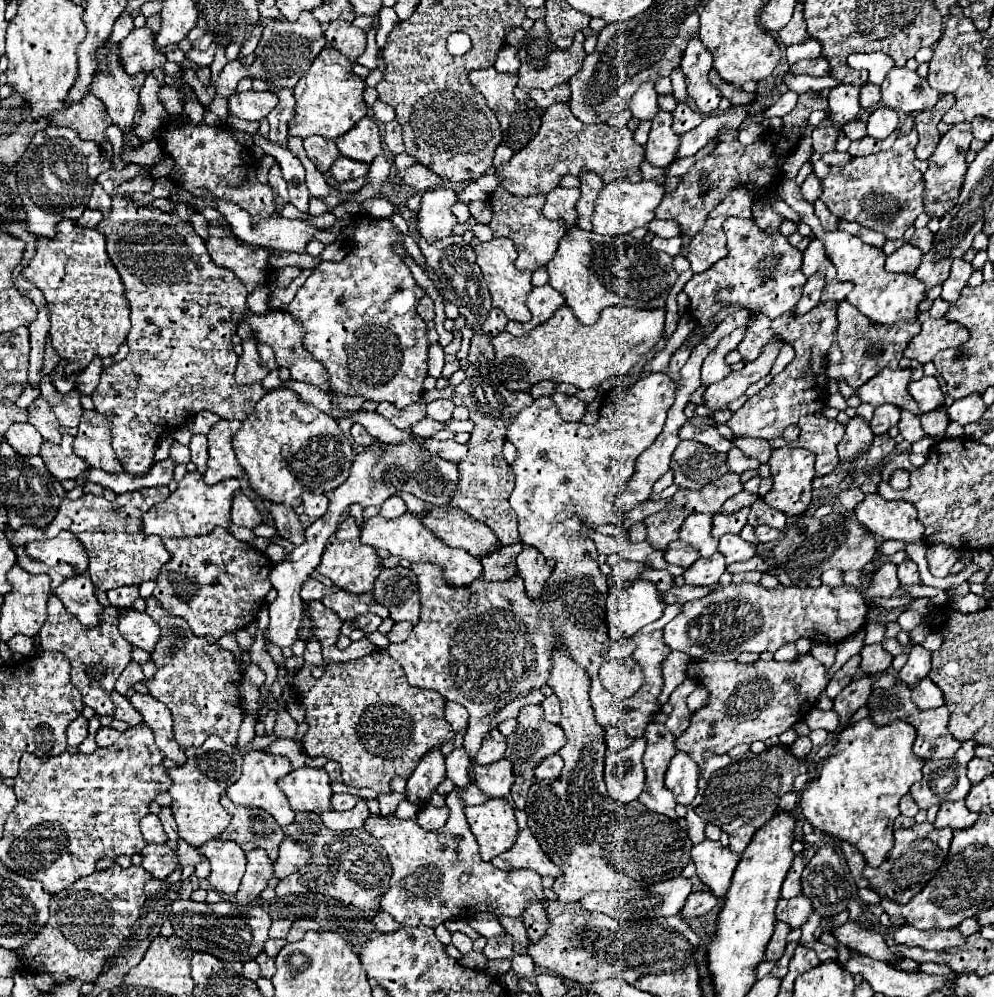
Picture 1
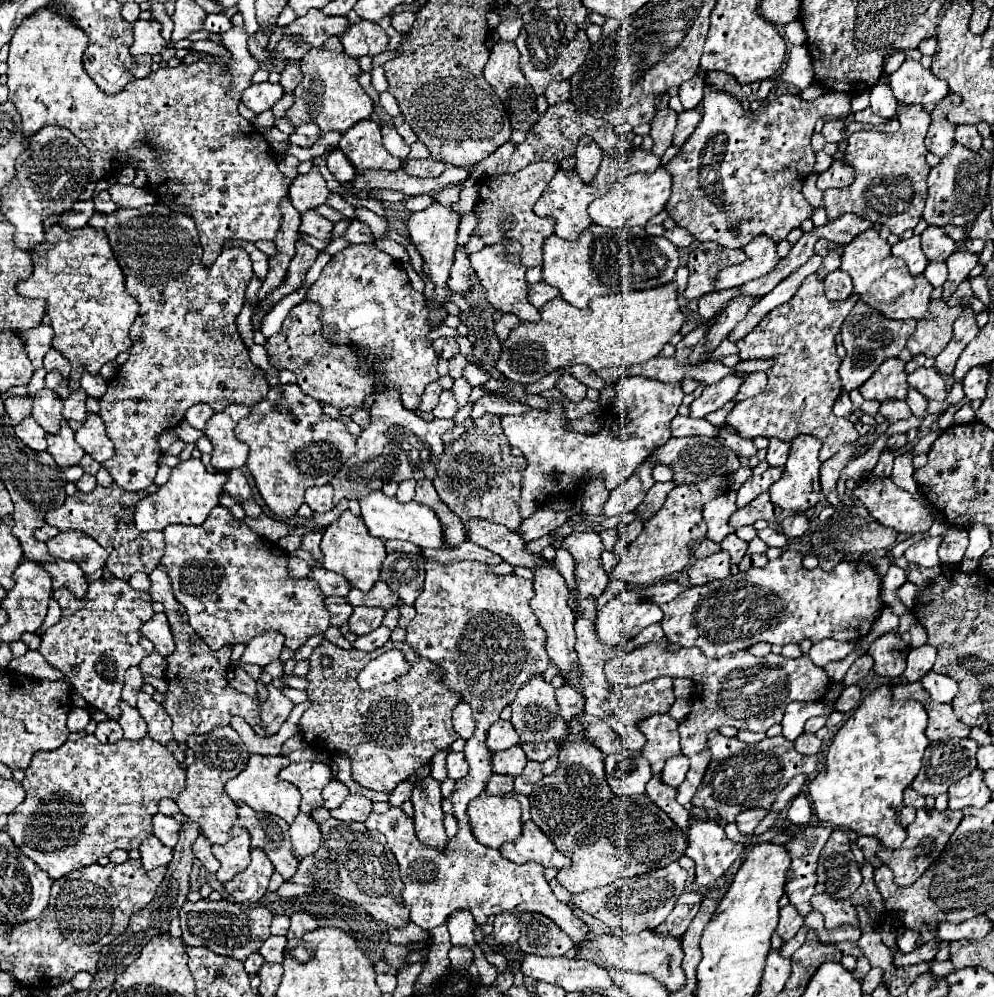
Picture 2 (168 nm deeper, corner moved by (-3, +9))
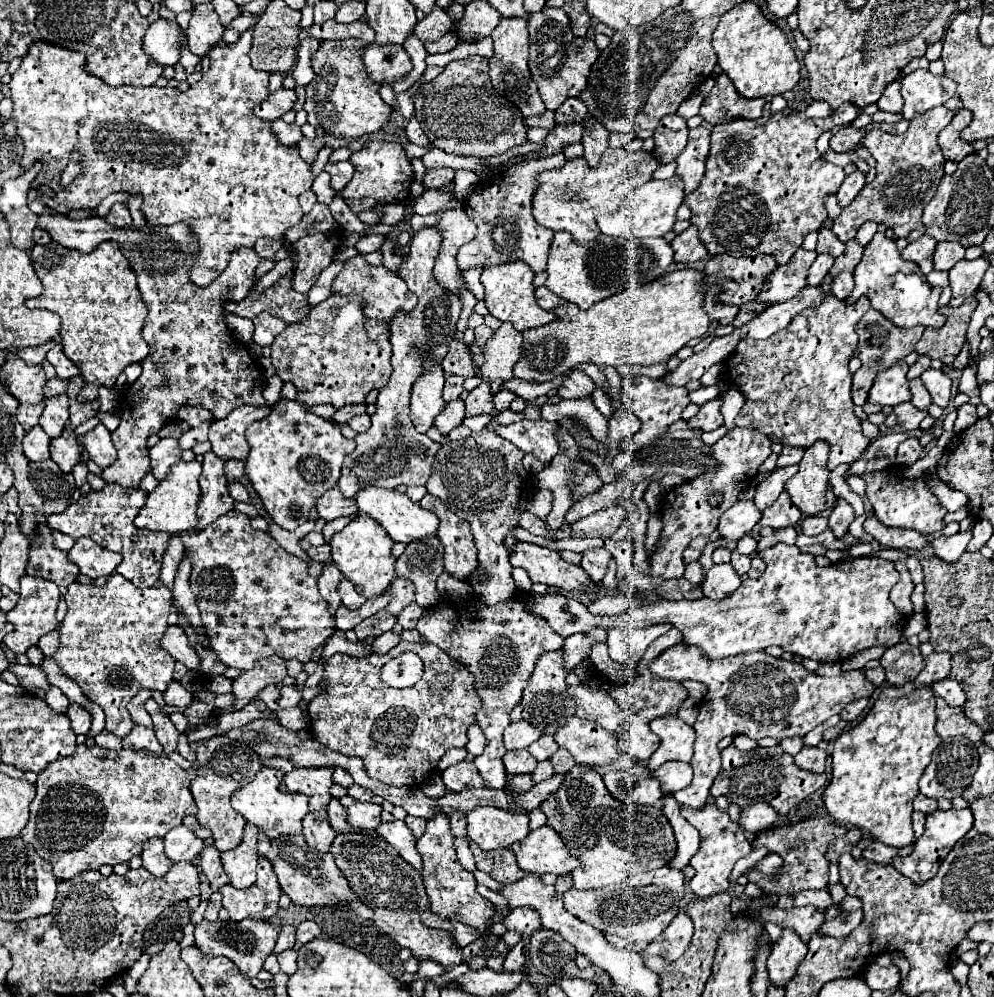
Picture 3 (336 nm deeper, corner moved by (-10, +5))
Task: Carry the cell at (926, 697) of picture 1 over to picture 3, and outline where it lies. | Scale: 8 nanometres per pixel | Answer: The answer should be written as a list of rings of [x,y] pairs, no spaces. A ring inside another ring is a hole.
[[[945,678],[941,682],[935,682],[933,684],[933,692],[937,696],[941,696],[953,708],[959,708],[959,706],[965,704],[965,692],[963,692],[961,684],[955,682],[953,678]]]

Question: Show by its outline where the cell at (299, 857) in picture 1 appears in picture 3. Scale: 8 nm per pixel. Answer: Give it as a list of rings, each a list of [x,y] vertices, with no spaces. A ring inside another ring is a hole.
[[[325,808],[317,810],[317,812],[309,812],[303,818],[303,834],[305,834],[305,840],[311,848],[321,850],[321,852],[329,852],[331,842],[335,840],[335,830],[329,824]]]

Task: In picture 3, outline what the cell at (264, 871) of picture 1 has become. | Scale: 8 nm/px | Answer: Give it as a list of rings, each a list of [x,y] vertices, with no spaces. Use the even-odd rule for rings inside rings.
[[[261,856],[257,864],[257,882],[247,890],[237,890],[231,884],[221,888],[223,908],[229,912],[231,920],[241,922],[245,918],[255,918],[267,922],[279,910],[279,882],[271,864]]]

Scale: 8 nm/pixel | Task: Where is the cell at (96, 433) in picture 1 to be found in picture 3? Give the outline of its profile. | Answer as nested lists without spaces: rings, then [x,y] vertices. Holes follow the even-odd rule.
[[[97,424],[91,432],[87,432],[81,440],[83,448],[89,452],[91,460],[99,466],[99,468],[107,468],[115,462],[117,454],[115,454],[115,446],[111,442],[111,432],[103,426]]]

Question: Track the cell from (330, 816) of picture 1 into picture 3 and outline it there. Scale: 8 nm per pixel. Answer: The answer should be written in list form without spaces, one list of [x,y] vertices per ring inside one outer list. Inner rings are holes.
[[[343,796],[341,804],[347,808],[349,812],[349,820],[355,828],[361,830],[377,830],[377,826],[381,824],[381,806],[379,804],[371,804],[371,802],[359,802],[353,800],[351,796]]]

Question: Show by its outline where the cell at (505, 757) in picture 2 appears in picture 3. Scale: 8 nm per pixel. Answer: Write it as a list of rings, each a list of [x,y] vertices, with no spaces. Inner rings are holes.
[[[511,750],[503,756],[503,762],[505,762],[507,774],[511,774],[511,776],[531,774],[537,766],[537,760],[527,750]]]

